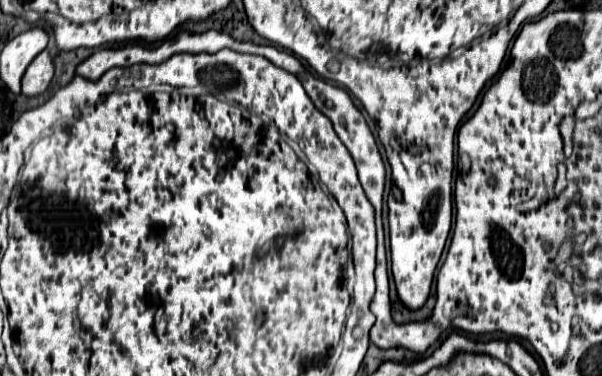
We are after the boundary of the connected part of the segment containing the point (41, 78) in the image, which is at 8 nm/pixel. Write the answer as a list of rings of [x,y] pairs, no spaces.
[[[43,50],[43,54],[39,54],[39,58],[35,58],[35,62],[31,62],[31,66],[27,68],[27,74],[23,76],[23,94],[37,96],[37,94],[45,92],[51,84],[53,74],[55,74],[53,58],[47,50]]]

